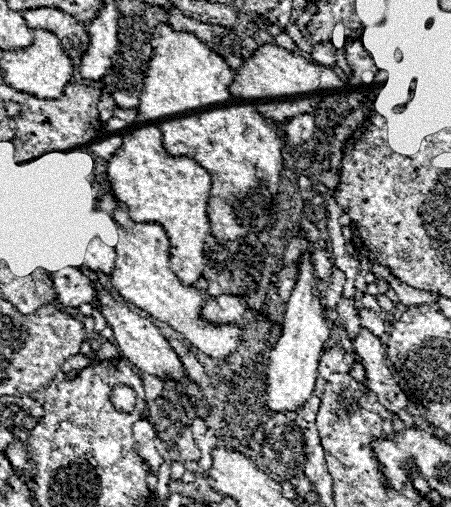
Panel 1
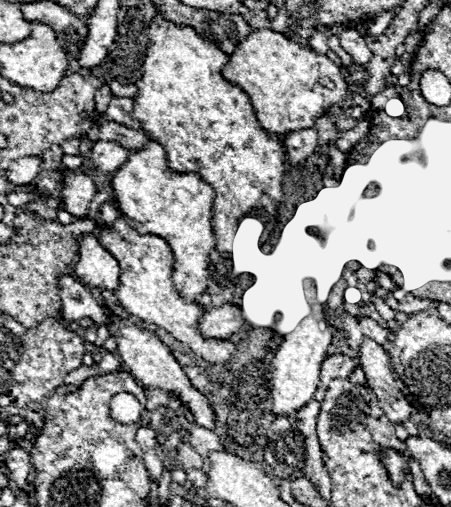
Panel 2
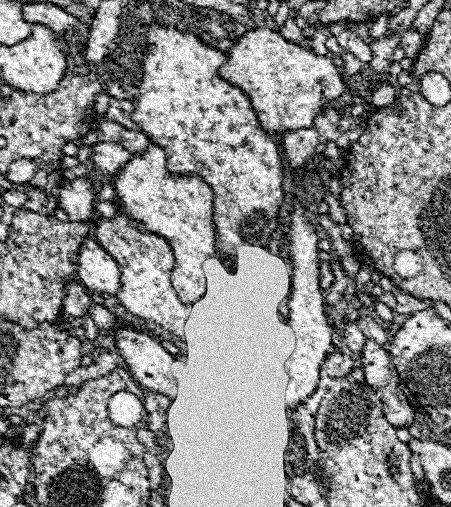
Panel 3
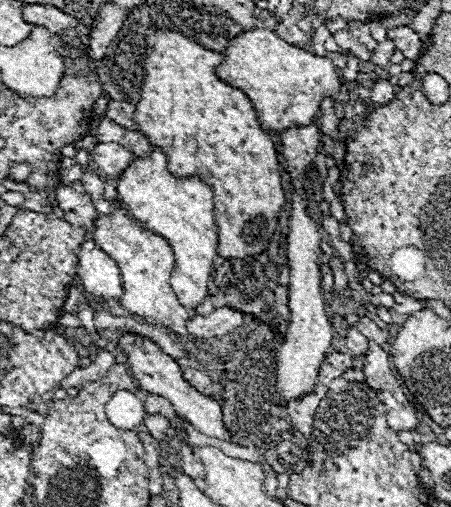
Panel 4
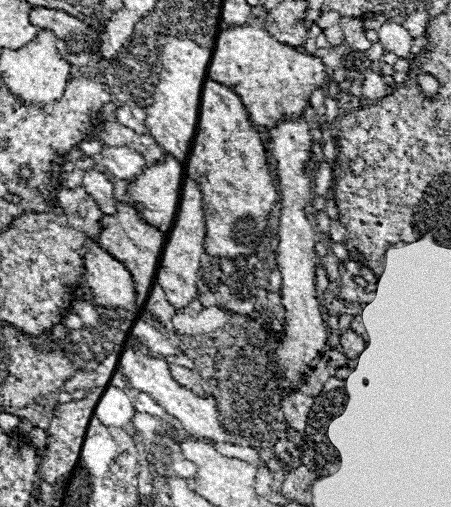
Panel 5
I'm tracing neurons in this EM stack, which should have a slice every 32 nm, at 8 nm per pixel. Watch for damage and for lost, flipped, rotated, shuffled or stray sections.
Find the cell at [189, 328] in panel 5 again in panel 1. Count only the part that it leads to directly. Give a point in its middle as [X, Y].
[227, 309]

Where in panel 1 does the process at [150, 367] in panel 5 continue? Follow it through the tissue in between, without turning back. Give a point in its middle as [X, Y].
[140, 341]

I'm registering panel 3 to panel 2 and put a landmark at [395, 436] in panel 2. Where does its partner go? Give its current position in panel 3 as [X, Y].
[395, 436]

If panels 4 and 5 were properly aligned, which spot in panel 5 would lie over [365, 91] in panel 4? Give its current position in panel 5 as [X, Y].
[357, 89]

